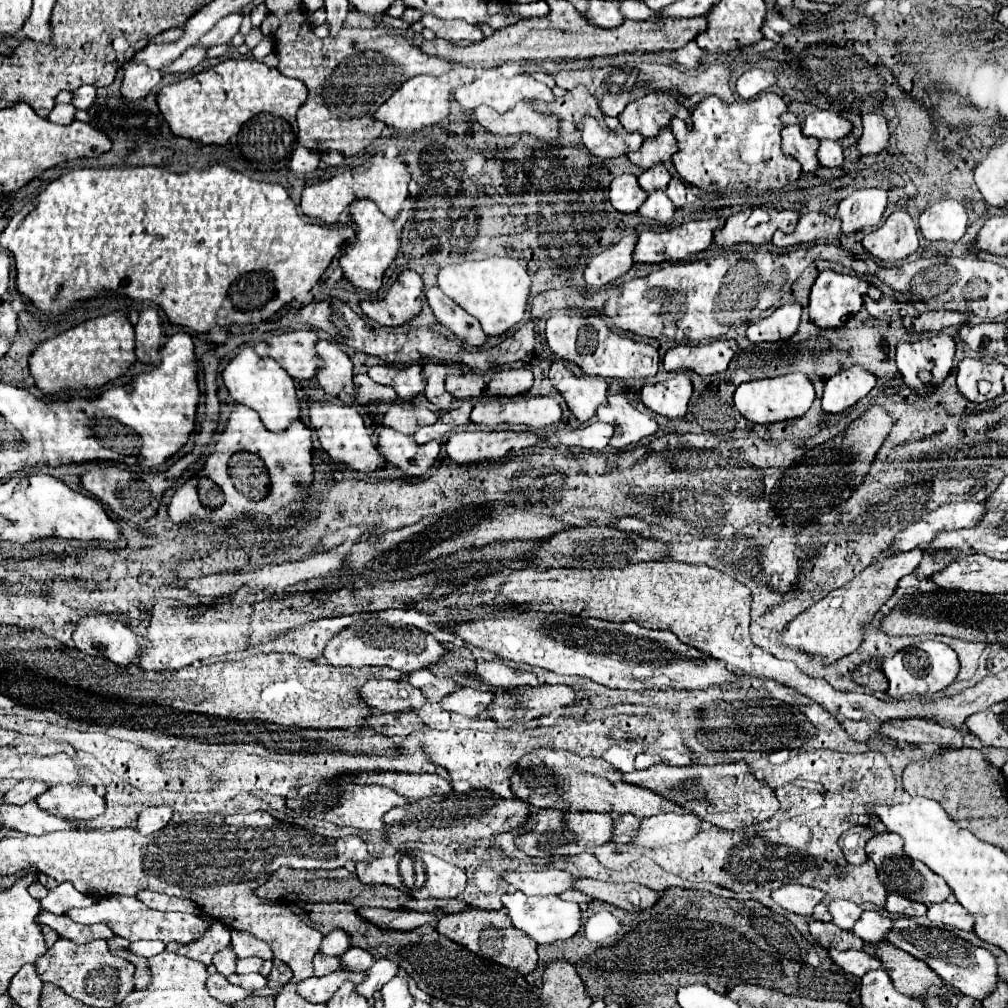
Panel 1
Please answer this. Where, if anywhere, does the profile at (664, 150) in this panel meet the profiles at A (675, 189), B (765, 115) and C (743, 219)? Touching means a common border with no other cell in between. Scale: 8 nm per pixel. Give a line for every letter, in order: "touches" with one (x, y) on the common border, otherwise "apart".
A: apart
B: touches (676, 142)
C: apart

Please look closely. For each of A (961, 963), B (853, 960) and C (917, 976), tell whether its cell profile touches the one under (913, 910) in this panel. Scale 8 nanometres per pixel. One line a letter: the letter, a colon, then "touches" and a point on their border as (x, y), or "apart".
A: touches (907, 916)
B: apart
C: apart

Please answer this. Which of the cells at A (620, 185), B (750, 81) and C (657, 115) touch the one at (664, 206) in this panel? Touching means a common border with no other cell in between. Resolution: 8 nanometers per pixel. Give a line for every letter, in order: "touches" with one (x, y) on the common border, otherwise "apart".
A: touches (643, 201)
B: apart
C: apart

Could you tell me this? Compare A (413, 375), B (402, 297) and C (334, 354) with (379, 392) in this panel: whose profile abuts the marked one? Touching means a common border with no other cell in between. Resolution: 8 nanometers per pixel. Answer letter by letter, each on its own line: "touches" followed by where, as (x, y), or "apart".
A: touches (384, 384)
B: apart
C: touches (352, 384)

